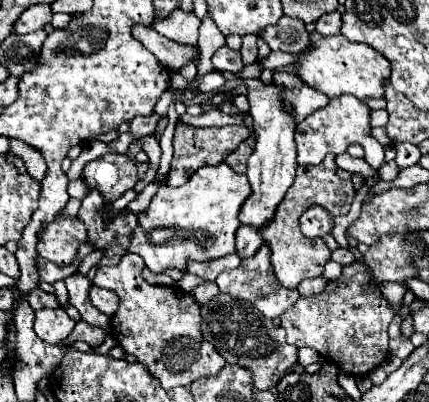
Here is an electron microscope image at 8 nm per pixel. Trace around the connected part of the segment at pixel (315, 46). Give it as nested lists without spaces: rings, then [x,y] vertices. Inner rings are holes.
[[[317,31],[309,33],[309,45],[299,53],[297,59],[297,75],[313,85],[327,97],[339,97],[349,93],[361,101],[367,97],[383,97],[383,81],[389,79],[391,65],[389,61],[377,53],[373,47],[365,43],[351,43],[343,35],[321,35]]]

